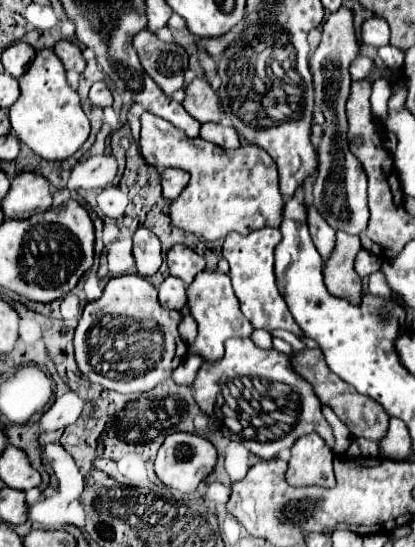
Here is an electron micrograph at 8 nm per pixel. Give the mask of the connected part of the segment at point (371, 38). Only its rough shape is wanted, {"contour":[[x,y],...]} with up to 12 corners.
{"contour":[[382,17],[362,23],[362,43],[388,45],[390,29]]}

